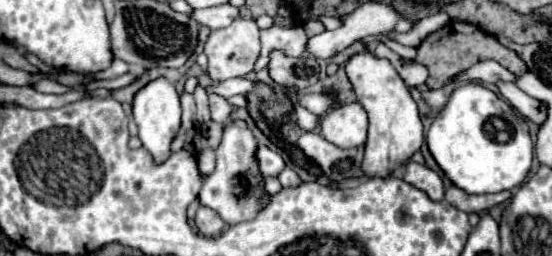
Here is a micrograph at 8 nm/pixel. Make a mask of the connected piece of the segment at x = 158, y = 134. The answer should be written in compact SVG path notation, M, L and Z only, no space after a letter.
M159 76L145 84L133 98L133 120L139 126L139 138L143 146L151 152L155 162L163 162L167 154L171 152L171 140L175 138L179 126L181 126L181 106L179 106L179 92L173 82Z

